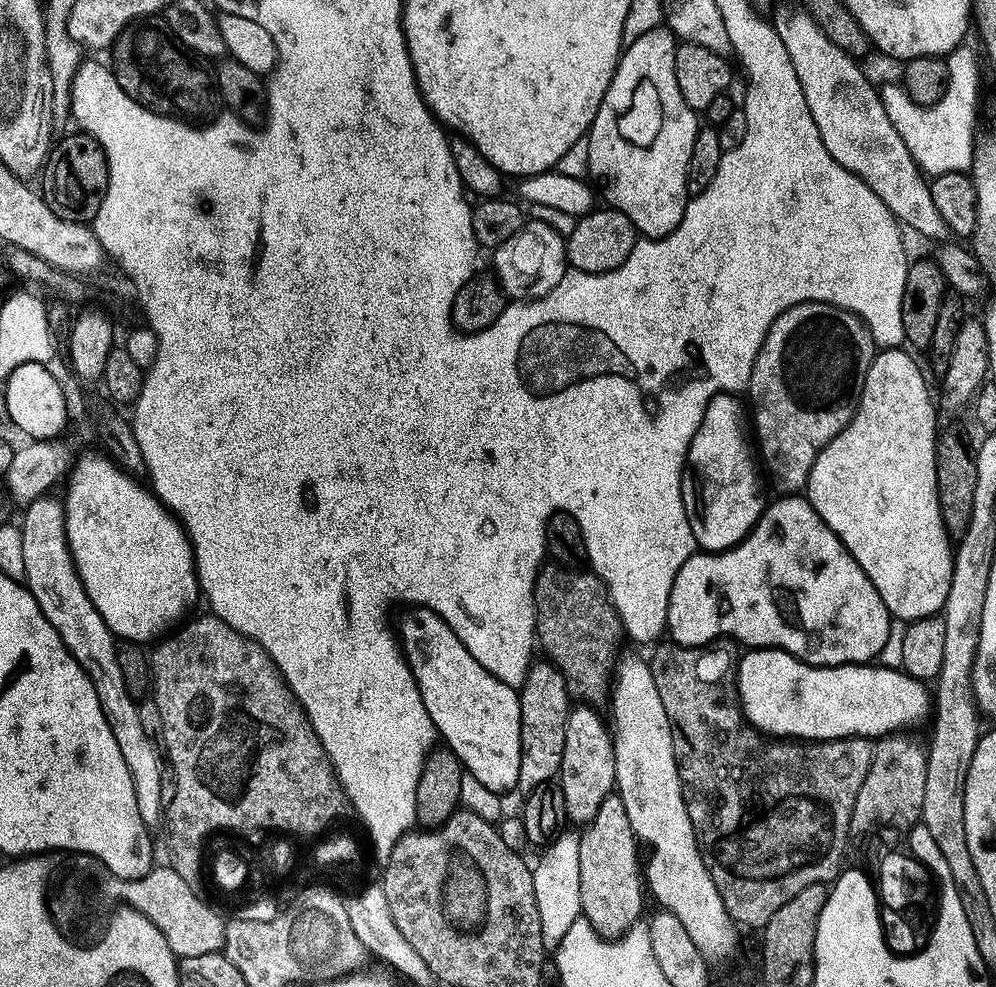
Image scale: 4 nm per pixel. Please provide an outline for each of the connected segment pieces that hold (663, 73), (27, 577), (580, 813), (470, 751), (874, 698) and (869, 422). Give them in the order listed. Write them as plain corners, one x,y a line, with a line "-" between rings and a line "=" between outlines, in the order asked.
661,26
650,29
621,51
610,86
587,134
588,172
598,185
599,195
601,192
611,207
626,214
626,218
634,222
637,233
644,238
659,238
674,231
678,222
682,222
684,207
690,199
686,170
690,162
690,150
694,150
698,116
690,106
686,106
686,98
682,98
682,90
678,90
678,78
674,78
677,43
673,32
=
45,494
27,504
23,512
24,521
18,524
22,534
23,583
28,593
38,602
42,614
46,614
46,622
50,622
50,626
54,626
54,630
60,633
66,650
70,650
90,682
94,682
102,714
106,714
106,722
110,730
114,730
114,739
122,749
122,758
126,758
130,778
134,778
138,814
142,814
144,824
159,825
165,810
161,801
162,778
166,775
162,752
157,745
157,749
152,745
148,737
149,729
142,722
137,701
127,693
122,669
116,661
117,637
108,629
102,614
98,614
94,602
90,602
82,586
82,578
68,549
63,503
57,497
55,500
52,494
=
573,707
568,713
558,786
562,790
567,819
579,826
587,826
594,814
598,814
598,806
602,806
602,802
613,795
616,786
616,759
612,734
605,717
603,720
592,708
=
413,607
398,624
398,643
408,661
408,669
422,694
422,702
426,706
432,727
442,737
443,743
452,749
467,772
474,774
487,789
499,794
507,794
518,785
520,769
520,698
517,689
506,686
498,678
494,678
466,650
466,646
454,634
454,630
437,612
428,608
=
753,647
738,660
736,690
740,707
755,728
776,738
813,740
843,740
845,736
883,738
899,733
907,724
920,724
929,719
934,700
926,689
925,681
908,676
899,668
886,668
866,664
840,664
837,668
822,668
807,664
799,656
793,656
782,648
=
903,347
877,351
870,370
866,370
866,378
860,391
860,401
856,407
856,413
850,418
846,427
816,456
814,466
808,475
806,489
806,499
812,503
814,510
822,518
822,522
826,522
826,526
830,526
830,530
834,530
834,534
844,543
846,550
858,562
858,566
862,566
865,576
878,590
889,613
895,619
907,622
937,615
943,609
946,596
950,594
954,555
954,544
950,539
948,529
944,527
942,510
938,502
938,486
936,485
936,437
938,435
936,418
938,419
938,408
934,403
933,394
931,396
928,393
928,384
924,381
924,376
920,373
920,368
916,365
916,360
911,354
913,355
911,351
905,350

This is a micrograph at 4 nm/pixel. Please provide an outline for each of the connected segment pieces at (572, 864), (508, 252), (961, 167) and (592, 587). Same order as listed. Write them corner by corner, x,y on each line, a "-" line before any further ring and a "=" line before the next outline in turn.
561,834
545,849
540,862
533,867
532,885
538,906
539,921
542,922
544,947
555,950
560,947
566,930
581,919
581,864
580,842
575,835
=
532,218
525,222
518,234
514,234
514,238
495,248
491,253
491,271
505,297
512,302
531,302
550,294
570,270
565,243
565,237
554,226
=
968,46
955,48
948,60
948,89
946,94
936,104
924,108
915,104
907,92
899,83
888,84
879,89
881,98
884,100
886,113
890,122
894,122
894,130
906,142
906,150
912,152
912,157
920,171
929,177
941,176
947,172
968,172
972,167
972,149
976,136
976,95
980,92
980,68
976,65
976,56
968,49
=
552,566
556,568
541,567
536,574
536,585
532,593
534,594
534,602
536,603
536,638
539,647
544,647
543,655
547,657
551,663
555,664
556,669
564,675
565,680
575,682
575,680
604,680
613,675
614,669
618,663
618,653
621,651
620,639
625,639
626,633
623,624
620,623
620,616
616,613
616,607
612,604
612,599
608,597
608,590
603,580
591,570
569,570
564,566

